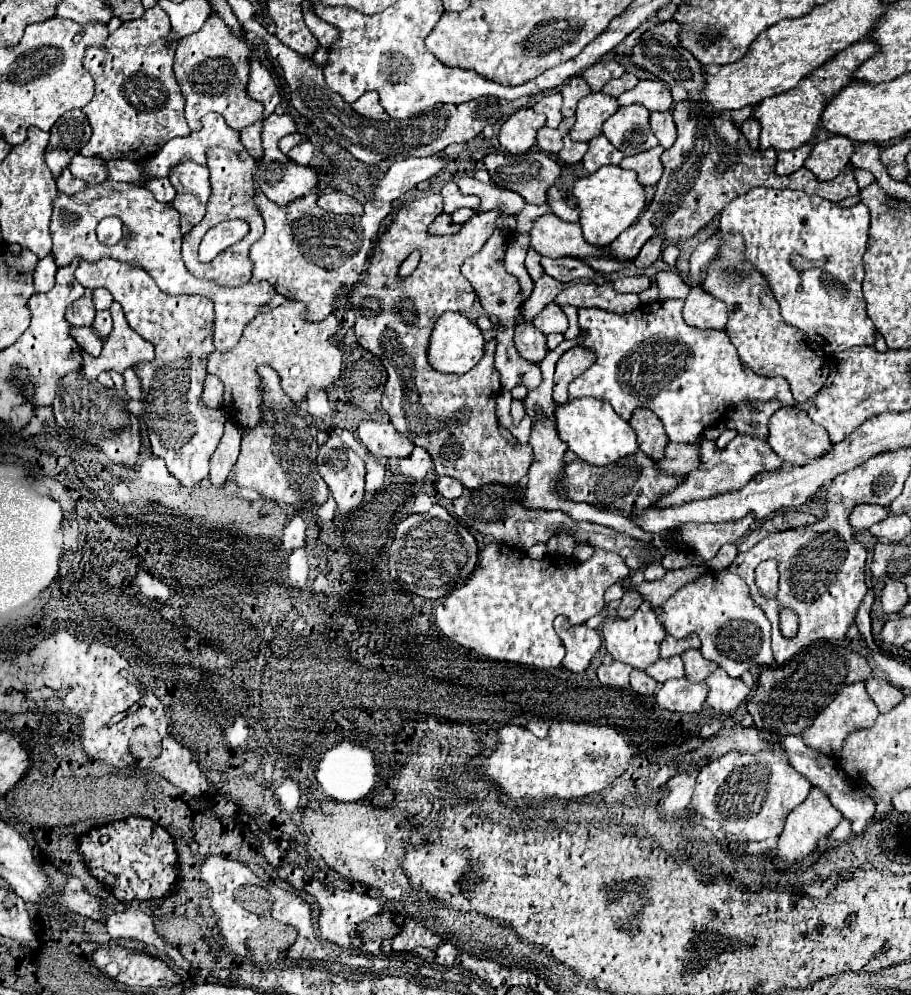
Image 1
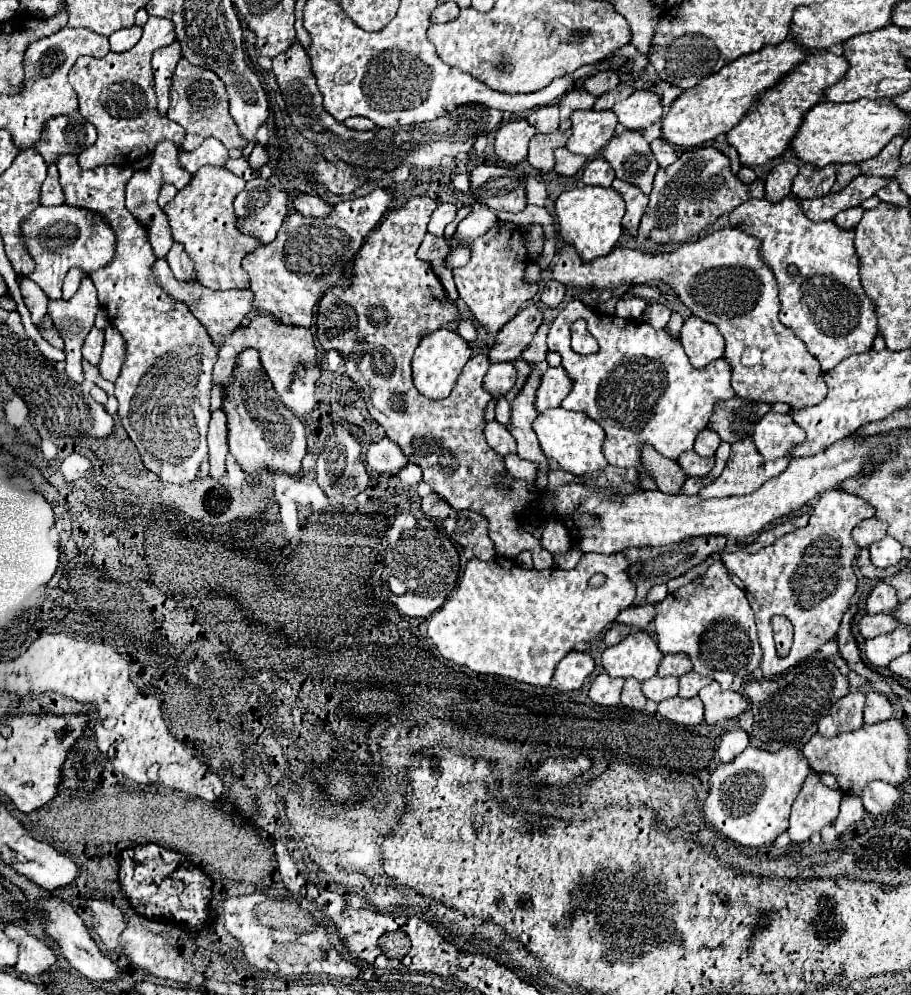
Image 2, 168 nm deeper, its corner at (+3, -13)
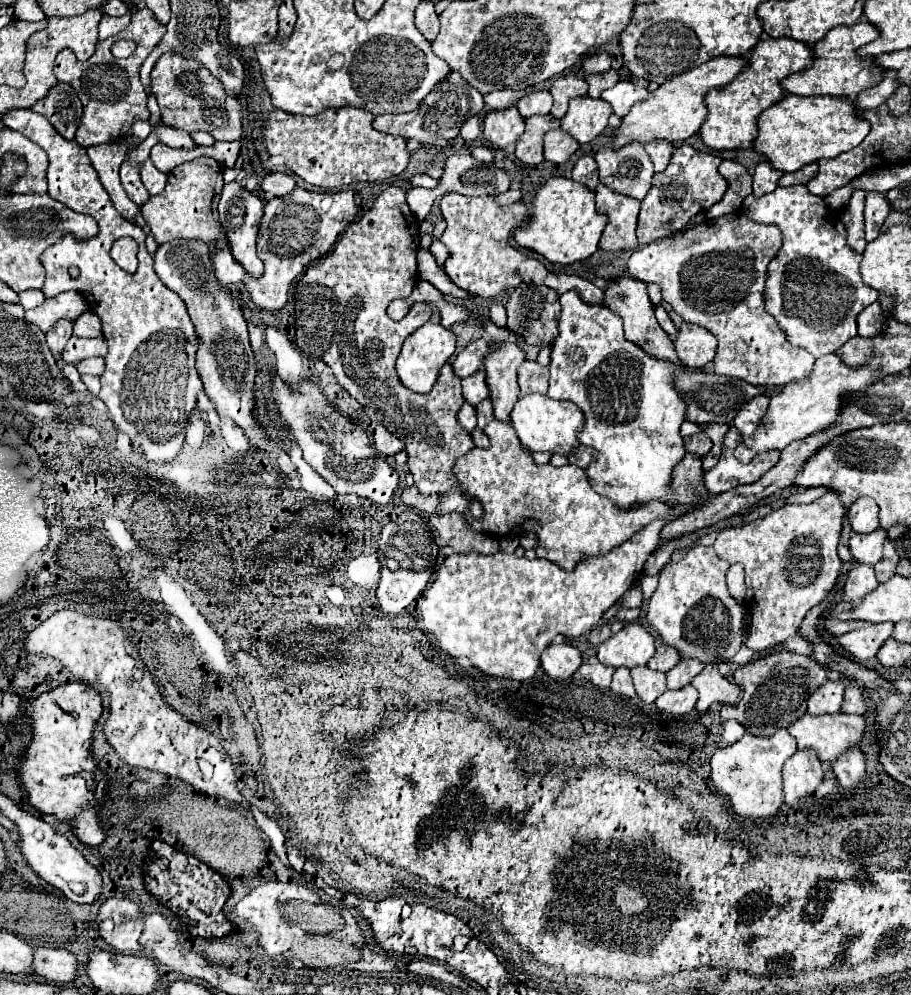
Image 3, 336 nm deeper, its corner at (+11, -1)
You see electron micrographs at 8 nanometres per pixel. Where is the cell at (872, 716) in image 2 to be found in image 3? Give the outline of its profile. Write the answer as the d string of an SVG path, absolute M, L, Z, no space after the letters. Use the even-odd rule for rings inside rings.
M848 686L846 692L844 692L844 706L842 706L842 712L848 712L848 714L866 714L866 698L864 698L864 692L862 688L856 688L856 686Z

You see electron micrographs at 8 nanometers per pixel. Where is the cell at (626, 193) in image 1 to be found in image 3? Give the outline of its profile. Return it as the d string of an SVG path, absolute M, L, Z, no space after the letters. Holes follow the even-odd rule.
M550 178L534 196L530 222L514 232L516 244L542 254L552 264L574 264L590 258L598 250L600 232L608 222L608 216L598 212L594 196L596 192L586 188L582 182L574 182L570 178Z

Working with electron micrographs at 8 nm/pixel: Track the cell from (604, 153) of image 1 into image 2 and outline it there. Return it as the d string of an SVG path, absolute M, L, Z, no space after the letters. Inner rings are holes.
M596 158L592 162L588 162L588 166L584 168L582 174L582 182L588 186L604 186L608 188L614 180L614 170L612 166L608 166L608 162L604 162L604 158Z

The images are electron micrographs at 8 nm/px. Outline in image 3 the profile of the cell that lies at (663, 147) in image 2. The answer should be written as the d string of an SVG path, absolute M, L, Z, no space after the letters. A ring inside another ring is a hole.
M652 140L644 146L646 154L650 156L652 164L654 164L654 170L656 172L662 172L668 162L670 162L670 156L672 156L672 144L670 142L664 142L664 140Z

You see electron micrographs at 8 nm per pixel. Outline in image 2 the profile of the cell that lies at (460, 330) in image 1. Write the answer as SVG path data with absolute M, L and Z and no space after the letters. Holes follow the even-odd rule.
M446 328L434 330L432 334L428 334L426 338L420 340L420 344L414 352L414 358L412 358L412 380L414 380L416 390L422 396L428 396L432 400L446 398L452 392L456 378L460 376L460 370L470 360L470 356L472 356L472 350L470 350L468 342L458 336L458 332L452 332Z

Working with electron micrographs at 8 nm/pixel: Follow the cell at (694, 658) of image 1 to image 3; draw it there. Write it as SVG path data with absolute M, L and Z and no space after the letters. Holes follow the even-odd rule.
M684 658L680 660L680 664L676 664L672 670L666 672L668 678L668 688L676 690L676 688L684 688L686 684L692 682L694 676L698 676L704 670L704 666L692 658Z

